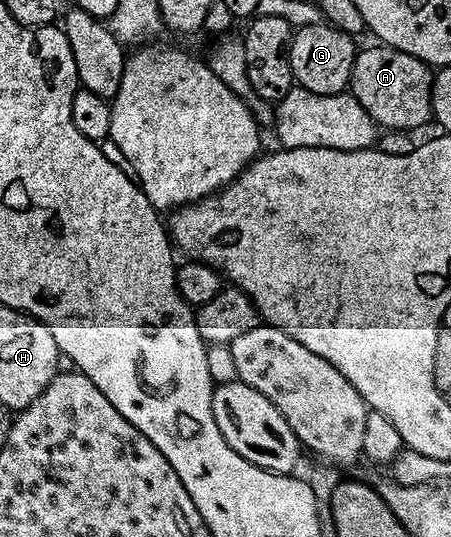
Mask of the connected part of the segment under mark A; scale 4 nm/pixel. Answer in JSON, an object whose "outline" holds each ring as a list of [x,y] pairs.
{"outline":[[[361,47],[354,58],[350,94],[381,128],[420,128],[432,115],[433,69],[397,48]]]}

